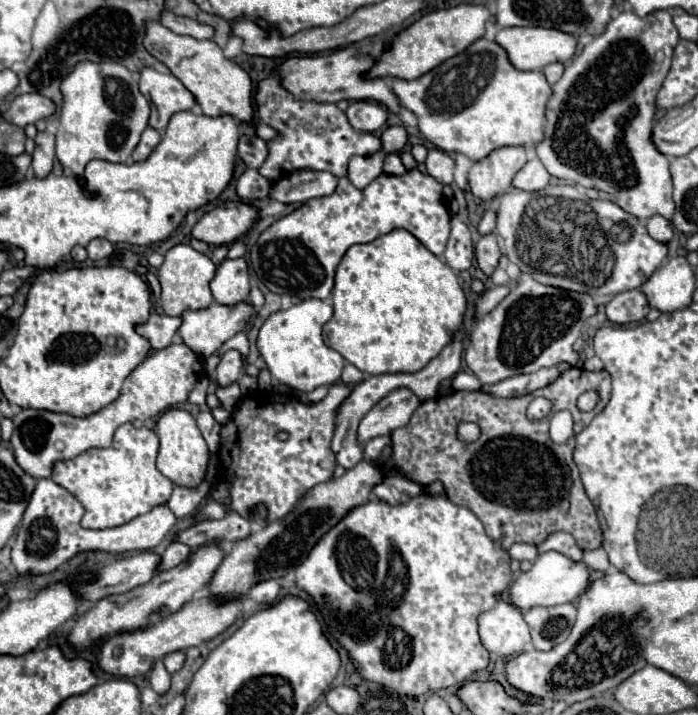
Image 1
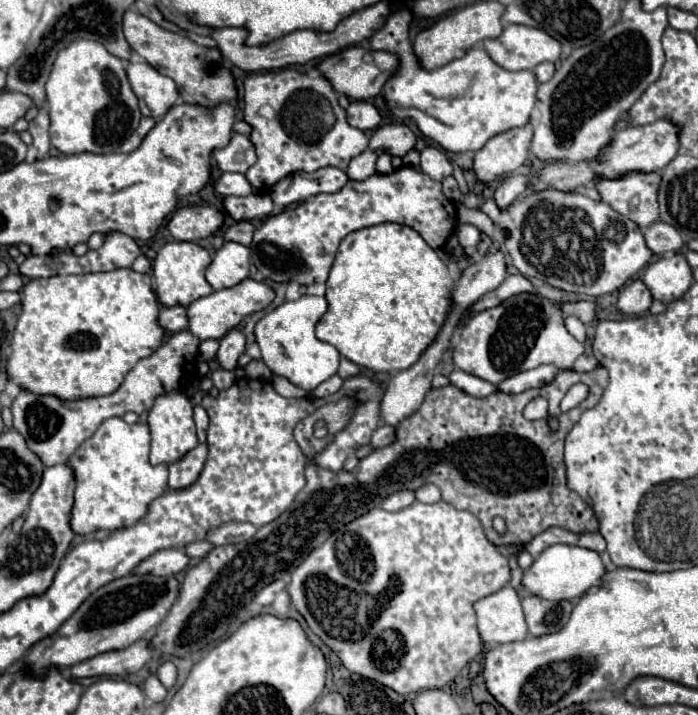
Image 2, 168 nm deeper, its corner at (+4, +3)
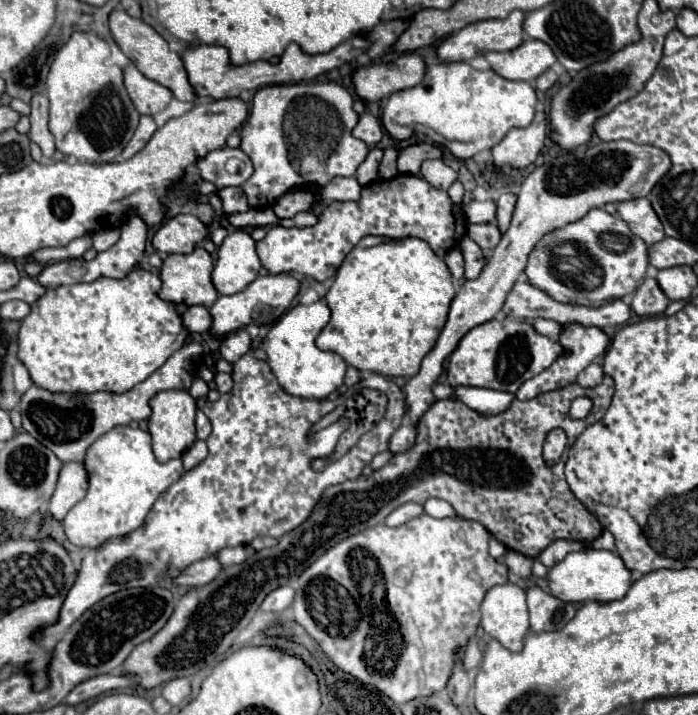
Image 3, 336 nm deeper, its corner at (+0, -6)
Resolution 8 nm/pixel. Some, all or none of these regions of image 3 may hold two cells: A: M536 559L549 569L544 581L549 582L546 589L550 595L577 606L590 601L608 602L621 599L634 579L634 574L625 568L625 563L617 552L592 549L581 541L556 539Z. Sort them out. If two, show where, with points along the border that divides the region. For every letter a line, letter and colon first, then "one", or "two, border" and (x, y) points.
A: two, border (587, 546), (580, 550), (568, 552), (548, 568)

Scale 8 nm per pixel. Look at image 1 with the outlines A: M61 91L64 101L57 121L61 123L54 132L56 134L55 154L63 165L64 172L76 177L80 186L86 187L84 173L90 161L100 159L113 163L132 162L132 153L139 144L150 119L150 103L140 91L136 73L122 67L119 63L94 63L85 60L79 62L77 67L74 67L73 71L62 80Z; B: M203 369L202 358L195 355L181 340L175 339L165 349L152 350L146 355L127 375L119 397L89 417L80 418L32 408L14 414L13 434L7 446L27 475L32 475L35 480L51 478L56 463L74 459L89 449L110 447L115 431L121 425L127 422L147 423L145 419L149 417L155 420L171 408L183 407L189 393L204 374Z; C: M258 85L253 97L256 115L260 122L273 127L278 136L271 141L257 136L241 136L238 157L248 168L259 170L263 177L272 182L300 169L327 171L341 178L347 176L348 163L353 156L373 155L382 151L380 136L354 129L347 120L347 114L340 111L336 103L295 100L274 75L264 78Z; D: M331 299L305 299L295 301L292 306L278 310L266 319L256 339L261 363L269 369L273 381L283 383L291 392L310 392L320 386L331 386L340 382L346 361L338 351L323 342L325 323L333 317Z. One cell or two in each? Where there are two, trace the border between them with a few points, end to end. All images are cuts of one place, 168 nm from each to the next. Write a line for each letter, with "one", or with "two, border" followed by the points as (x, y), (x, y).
A: one
B: one
C: two, border (268, 141), (268, 154), (262, 165), (257, 169)
D: one

